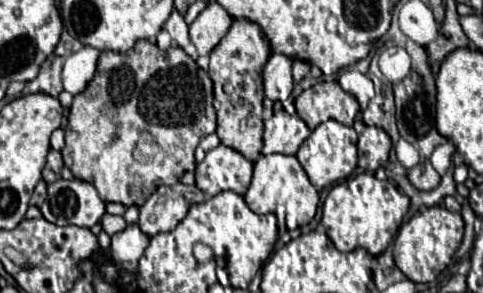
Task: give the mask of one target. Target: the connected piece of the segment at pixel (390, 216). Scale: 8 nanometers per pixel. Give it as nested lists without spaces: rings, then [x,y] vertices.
[[[356,174],[340,184],[336,184],[326,196],[322,206],[322,225],[328,238],[342,252],[354,248],[366,248],[372,256],[378,256],[396,236],[406,212],[410,198],[400,192],[388,180],[378,180],[374,174]]]

